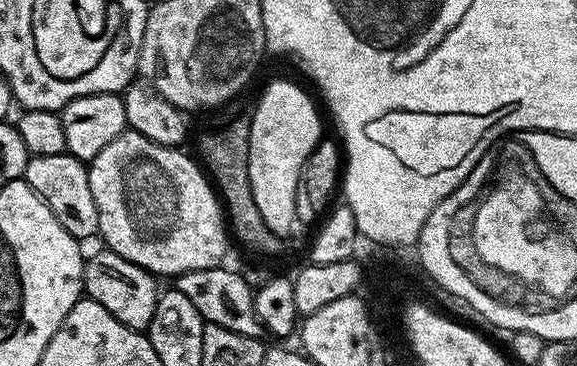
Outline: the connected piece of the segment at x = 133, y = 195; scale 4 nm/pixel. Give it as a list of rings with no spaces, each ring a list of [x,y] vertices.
[[[127,129],[123,131],[120,137],[116,137],[116,141],[111,141],[109,145],[104,145],[104,149],[100,149],[100,153],[96,153],[96,157],[89,160],[88,163],[88,185],[92,185],[92,197],[96,201],[98,235],[100,239],[106,242],[103,244],[109,250],[116,252],[120,257],[124,257],[136,265],[140,265],[155,277],[163,277],[162,275],[177,277],[184,273],[192,273],[196,269],[212,269],[219,266],[225,260],[222,258],[226,255],[228,227],[224,222],[224,208],[205,170],[195,160],[194,164],[184,152],[185,150],[176,147],[165,147],[156,141],[148,141],[148,137],[144,137],[139,131]]]

